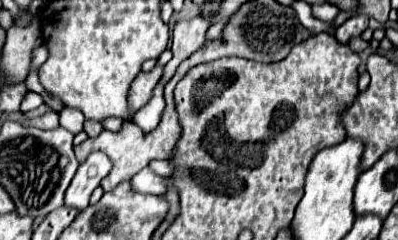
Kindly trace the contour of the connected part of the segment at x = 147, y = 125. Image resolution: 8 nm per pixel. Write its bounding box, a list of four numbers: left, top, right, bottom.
[133,83,165,131]

